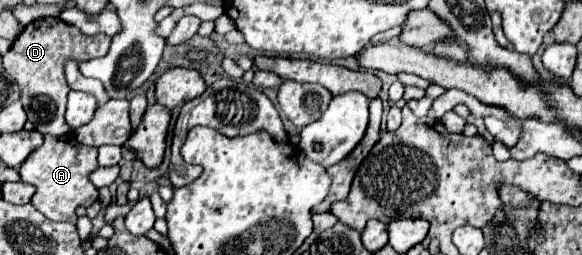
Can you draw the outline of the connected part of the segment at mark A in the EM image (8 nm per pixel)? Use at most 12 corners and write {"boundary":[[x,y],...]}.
{"boundary":[[75,134],[45,136],[21,164],[37,188],[31,204],[53,222],[77,224],[99,190],[89,174],[97,148]]}

